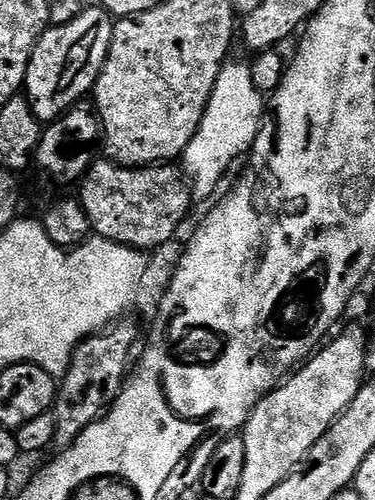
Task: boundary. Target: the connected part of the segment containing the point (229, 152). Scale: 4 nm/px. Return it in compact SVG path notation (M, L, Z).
M229 60L220 69L210 103L206 103L202 123L198 131L194 131L194 139L190 139L182 154L182 172L196 201L206 200L219 187L220 180L227 175L236 157L243 158L251 150L265 112L266 97L254 87L250 64Z

